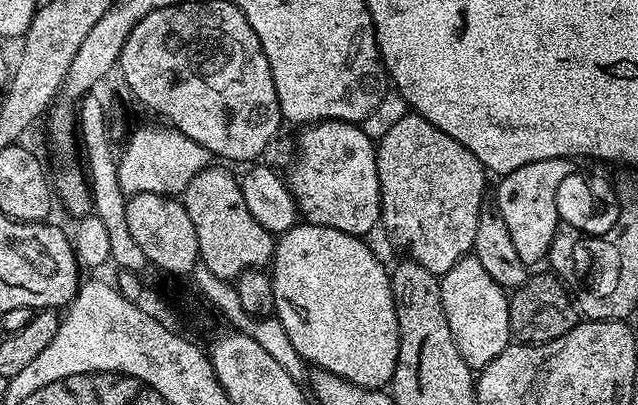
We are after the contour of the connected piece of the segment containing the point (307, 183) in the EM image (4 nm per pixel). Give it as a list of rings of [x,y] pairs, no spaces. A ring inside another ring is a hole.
[[[325,119],[322,123],[311,123],[301,128],[302,136],[298,139],[298,160],[294,163],[294,168],[288,176],[288,186],[290,192],[294,195],[294,200],[298,203],[298,210],[304,216],[305,222],[315,223],[321,227],[331,227],[332,229],[340,229],[349,235],[357,235],[359,237],[369,236],[369,231],[379,226],[382,218],[382,194],[380,193],[380,185],[378,184],[378,156],[376,154],[375,140],[369,139],[363,132],[361,126],[356,123],[345,123],[339,119]]]

